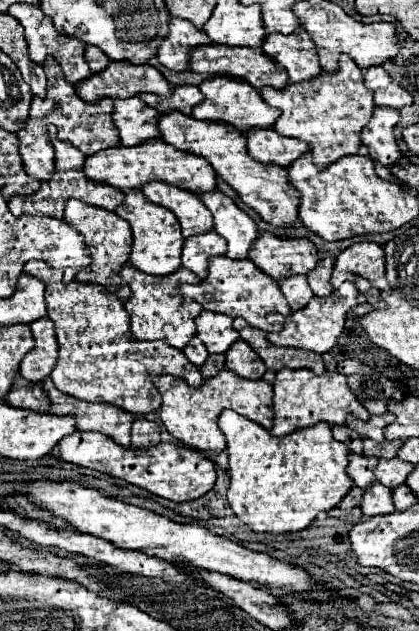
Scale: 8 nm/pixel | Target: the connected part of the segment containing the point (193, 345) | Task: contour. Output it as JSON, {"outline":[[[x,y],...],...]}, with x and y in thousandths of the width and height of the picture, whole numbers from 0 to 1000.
{"outline":[[[458,534],[458,537],[453,537],[453,547],[444,547],[439,563],[444,563],[444,566],[449,566],[449,572],[453,572],[453,575],[463,575],[468,582],[482,582],[482,578],[487,578],[487,572],[496,569],[492,550],[482,547],[482,540],[473,540],[473,534]]]}

